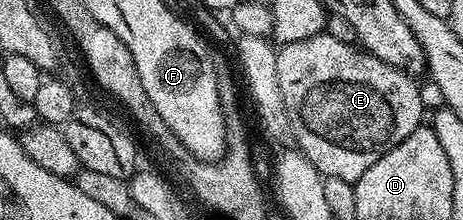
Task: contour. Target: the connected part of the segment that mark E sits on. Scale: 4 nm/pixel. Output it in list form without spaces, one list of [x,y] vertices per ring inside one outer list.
[[[323,32],[318,37],[299,39],[299,43],[281,45],[276,52],[279,86],[282,91],[283,102],[286,103],[287,115],[290,119],[292,140],[295,142],[296,148],[300,153],[321,172],[321,176],[324,178],[347,179],[355,183],[361,178],[363,171],[367,171],[367,167],[371,167],[371,163],[379,163],[379,159],[383,155],[387,155],[387,151],[391,151],[391,147],[403,143],[403,139],[407,139],[407,135],[411,135],[411,131],[415,131],[423,124],[423,117],[421,117],[421,89],[413,82],[416,80],[406,70],[396,69],[387,63],[383,63],[383,59],[372,57],[372,55],[365,52],[364,49],[358,47],[356,44],[340,42],[338,39],[333,39],[326,32]]]

